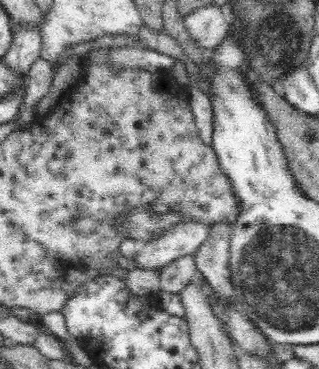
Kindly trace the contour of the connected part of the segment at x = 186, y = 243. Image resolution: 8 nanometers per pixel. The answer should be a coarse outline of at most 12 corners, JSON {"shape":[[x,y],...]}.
{"shape":[[195,220],[171,226],[139,246],[137,269],[160,271],[194,254],[212,226]]}

